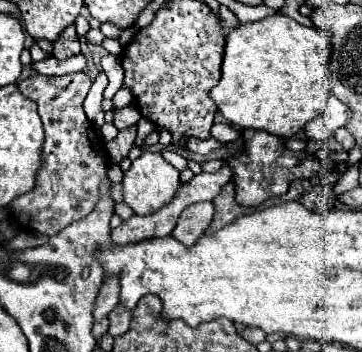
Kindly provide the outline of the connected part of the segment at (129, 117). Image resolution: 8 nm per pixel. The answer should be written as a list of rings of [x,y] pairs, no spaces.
[[[121,107],[121,109],[113,109],[113,117],[115,117],[113,125],[117,129],[125,129],[137,123],[141,119],[141,113],[135,107]]]

